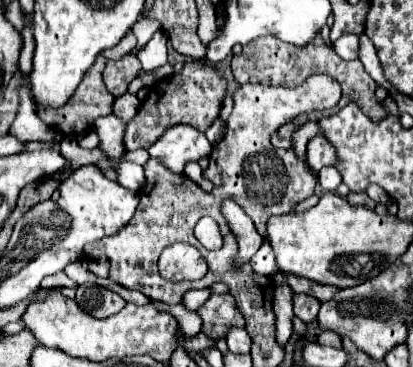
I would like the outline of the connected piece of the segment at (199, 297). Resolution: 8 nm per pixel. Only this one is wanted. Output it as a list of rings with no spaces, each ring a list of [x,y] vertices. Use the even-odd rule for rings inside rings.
[[[188,290],[182,298],[182,304],[186,310],[196,310],[208,300],[208,296],[210,296],[210,290]]]

